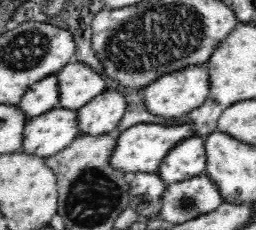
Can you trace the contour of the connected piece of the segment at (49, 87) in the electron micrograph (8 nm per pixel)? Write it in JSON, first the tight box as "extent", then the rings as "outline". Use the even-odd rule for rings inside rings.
{"extent":[19,72,61,117],"outline":[[[58,72],[47,74],[47,77],[31,85],[19,105],[22,106],[27,117],[37,117],[43,112],[59,107],[61,102],[60,90]]]}

